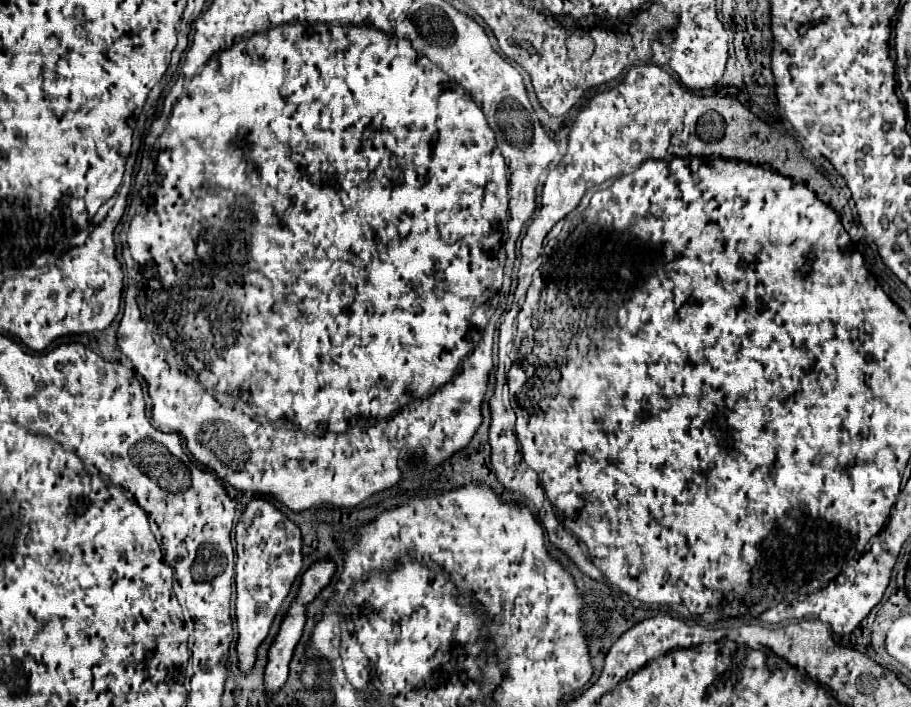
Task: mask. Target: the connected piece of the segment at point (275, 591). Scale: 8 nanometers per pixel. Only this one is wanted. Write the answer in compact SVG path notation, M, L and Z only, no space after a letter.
M257 498L247 504L239 524L235 528L235 542L237 542L237 564L235 564L235 580L237 580L237 656L239 656L239 670L241 674L249 674L255 664L257 648L265 640L271 622L287 598L293 580L301 572L301 532L299 528L281 514L271 502Z

